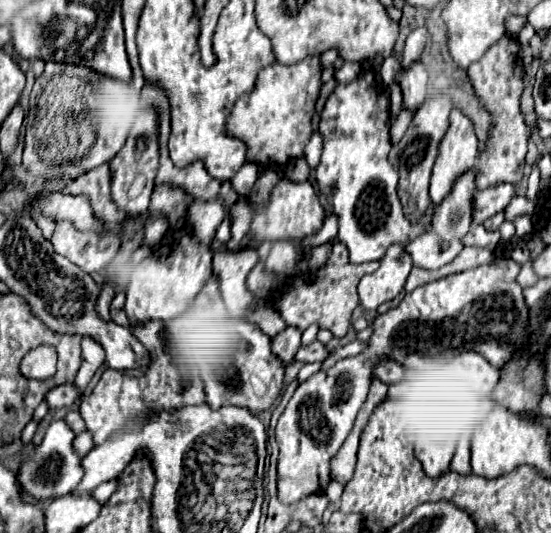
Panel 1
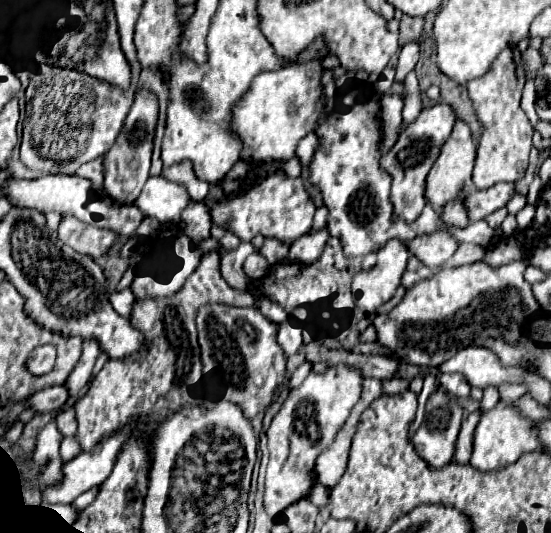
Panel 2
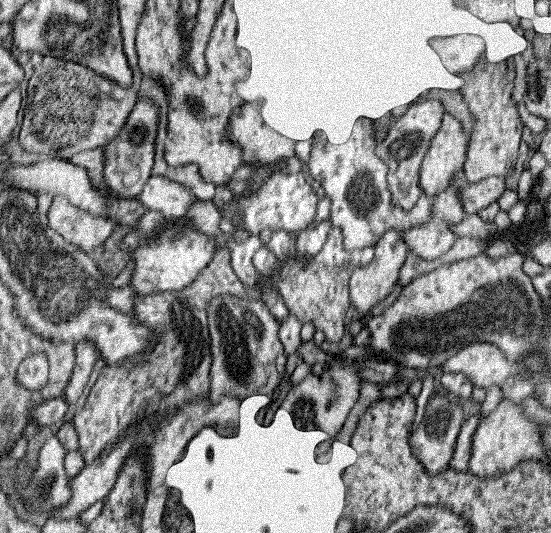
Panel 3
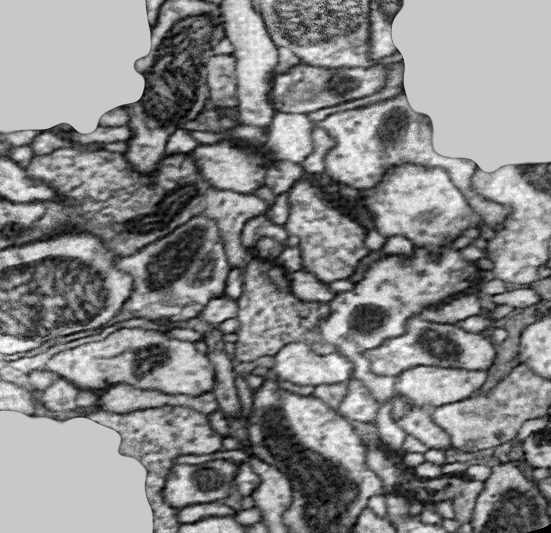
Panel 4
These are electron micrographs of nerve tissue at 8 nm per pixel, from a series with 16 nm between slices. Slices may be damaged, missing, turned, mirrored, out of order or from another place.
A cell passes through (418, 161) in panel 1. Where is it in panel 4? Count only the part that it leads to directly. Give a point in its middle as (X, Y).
(447, 346)

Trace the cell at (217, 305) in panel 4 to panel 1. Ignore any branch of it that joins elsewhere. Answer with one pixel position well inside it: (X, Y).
(287, 344)

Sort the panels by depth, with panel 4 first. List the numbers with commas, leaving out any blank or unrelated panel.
4, 2, 3, 1

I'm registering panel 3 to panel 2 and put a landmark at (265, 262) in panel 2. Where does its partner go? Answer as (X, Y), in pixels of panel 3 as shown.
(273, 255)

